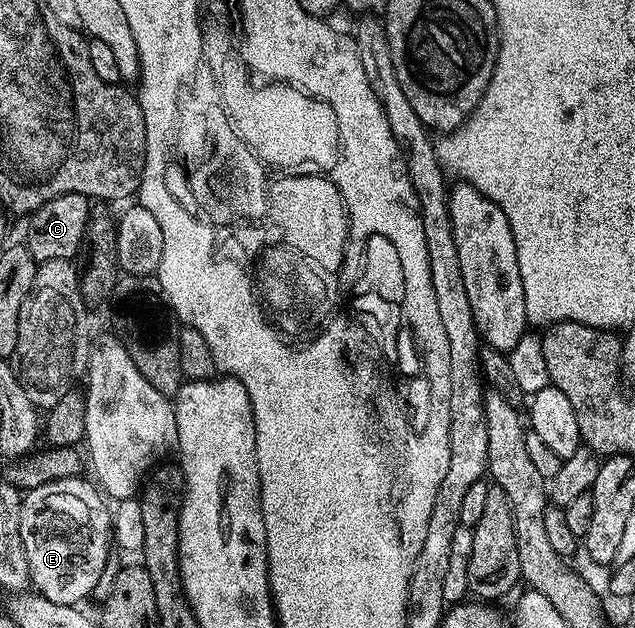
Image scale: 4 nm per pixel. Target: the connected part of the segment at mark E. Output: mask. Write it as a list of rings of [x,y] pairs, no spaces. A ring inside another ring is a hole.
[[[77,477],[74,479],[55,479],[46,485],[38,485],[35,489],[27,492],[23,496],[21,505],[21,537],[22,545],[25,546],[26,560],[29,562],[29,577],[31,579],[31,586],[35,588],[39,594],[47,597],[50,601],[55,603],[70,603],[73,605],[83,604],[83,599],[86,600],[91,596],[92,590],[98,582],[98,577],[102,574],[103,566],[106,565],[107,557],[110,552],[110,546],[114,539],[114,519],[110,514],[109,504],[106,502],[105,496],[91,482],[90,484],[84,480],[84,477]]]

